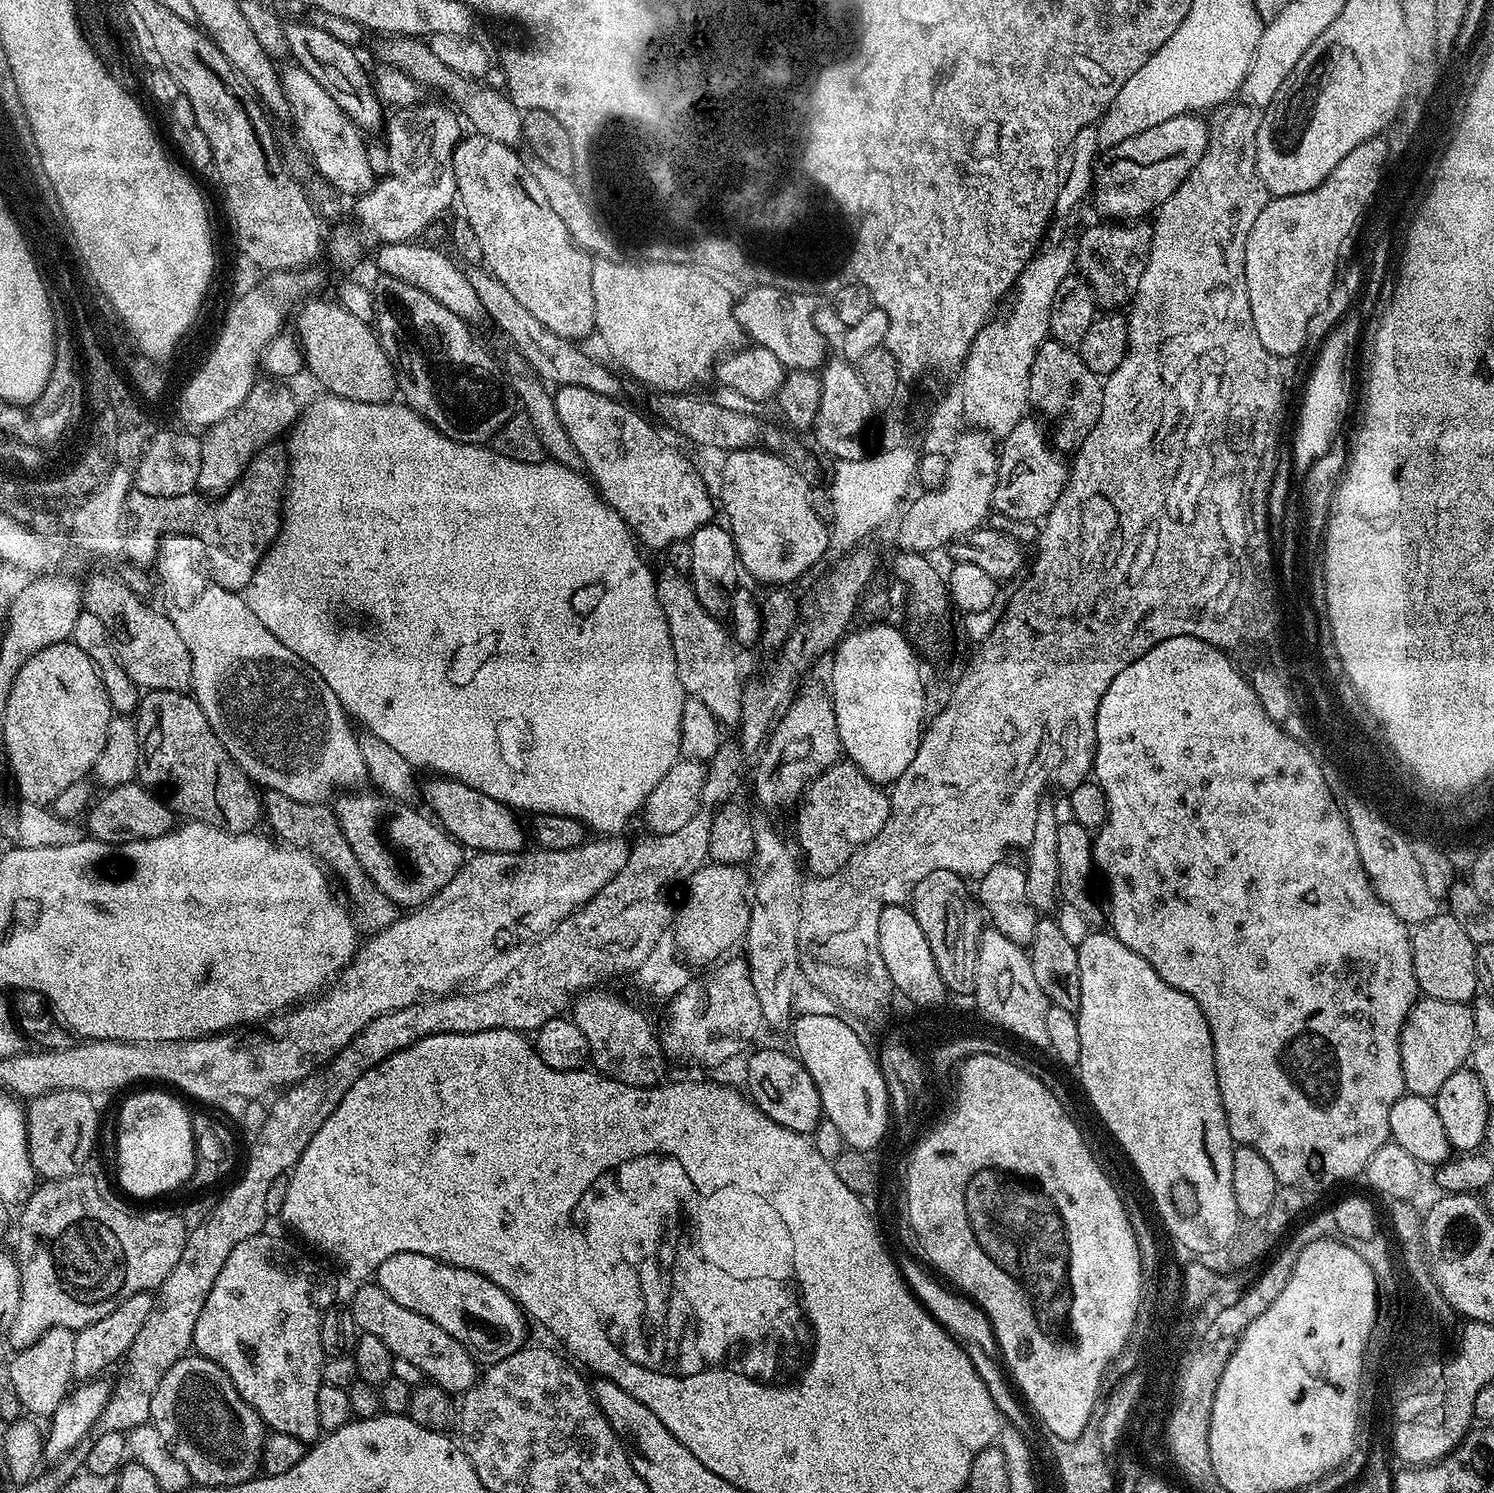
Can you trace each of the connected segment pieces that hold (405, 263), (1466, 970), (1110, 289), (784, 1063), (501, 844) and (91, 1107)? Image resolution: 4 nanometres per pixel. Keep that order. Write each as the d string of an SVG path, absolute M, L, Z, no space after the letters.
M381 243L376 252L376 264L381 268L379 271L390 278L398 278L398 282L422 290L422 294L430 294L430 298L434 298L434 302L446 306L446 310L450 310L450 314L458 314L458 318L462 318L466 322L483 321L485 319L484 307L478 300L474 286L470 286L467 271L451 255L448 257L436 248L420 243Z
M1437 914L1434 918L1415 925L1411 937L1417 989L1424 996L1438 998L1442 1002L1468 1004L1477 995L1475 992L1478 992L1476 982L1478 946L1470 942L1470 937L1462 931L1462 922L1458 922L1458 918L1450 914Z
M1108 222L1100 223L1104 224L1096 224L1093 228L1086 229L1080 240L1078 239L1075 267L1092 288L1097 305L1101 309L1120 310L1135 296L1138 282L1142 278L1142 270L1146 270L1152 245L1152 224L1124 222L1119 226L1113 226Z
M760 1048L754 1052L747 1057L749 1060L746 1092L752 1103L761 1108L774 1122L778 1122L778 1126L786 1126L786 1130L794 1130L801 1134L815 1132L824 1111L818 1086L814 1078L810 1078L803 1062L791 1051L783 1052L780 1048Z
M439 774L431 777L433 780L423 781L422 800L428 803L427 811L438 821L441 828L465 849L477 852L523 852L526 828L520 825L515 811L507 804L490 798L490 794L482 794L482 790L471 788L449 780Z
M57 1090L44 1096L33 1096L26 1104L28 1153L37 1177L61 1180L77 1175L96 1144L96 1127L100 1116L91 1095L78 1090Z

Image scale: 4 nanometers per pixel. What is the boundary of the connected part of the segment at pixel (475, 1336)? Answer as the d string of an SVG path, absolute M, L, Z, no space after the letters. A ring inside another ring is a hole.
M399 1252L380 1264L374 1280L382 1290L386 1290L386 1294L390 1294L390 1298L394 1298L394 1302L398 1302L398 1306L406 1306L406 1310L414 1310L414 1314L422 1314L438 1322L438 1326L442 1326L446 1334L450 1334L477 1357L485 1356L485 1361L501 1360L525 1347L527 1340L524 1339L528 1336L530 1320L524 1309L517 1300L510 1298L510 1294L506 1294L506 1290L502 1290L502 1286L474 1270L459 1268L453 1264L441 1264L426 1254Z

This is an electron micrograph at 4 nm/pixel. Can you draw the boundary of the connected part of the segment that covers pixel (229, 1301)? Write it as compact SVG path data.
M268 1235L251 1236L246 1238L246 1242L238 1242L238 1246L234 1246L234 1250L230 1250L230 1258L226 1258L226 1266L222 1266L222 1270L218 1270L218 1278L214 1278L214 1287L210 1290L210 1294L202 1306L202 1314L198 1314L198 1322L194 1326L192 1335L192 1346L199 1355L209 1356L215 1364L222 1366L222 1370L226 1370L226 1374L230 1374L238 1394L242 1394L244 1401L264 1419L265 1425L271 1431L290 1434L290 1438L298 1438L308 1446L319 1440L322 1435L318 1422L318 1390L322 1383L326 1357L320 1341L320 1327L324 1313L334 1304L332 1284L328 1281L327 1274L310 1257L303 1256L294 1245L287 1244L282 1237Z

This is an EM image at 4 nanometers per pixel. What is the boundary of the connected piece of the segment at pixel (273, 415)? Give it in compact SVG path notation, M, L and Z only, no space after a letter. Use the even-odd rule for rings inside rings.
M276 378L257 379L253 388L246 395L245 401L232 413L227 414L216 424L206 428L200 445L202 446L202 466L200 467L199 487L205 493L224 494L244 475L253 458L267 444L273 443L284 431L295 425L298 419L296 396L287 388L287 383Z

